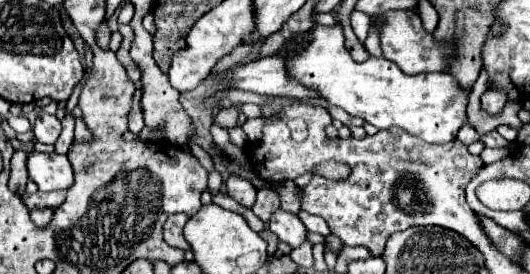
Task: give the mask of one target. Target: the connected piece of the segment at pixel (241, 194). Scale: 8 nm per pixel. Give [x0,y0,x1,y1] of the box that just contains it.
[227,174,257,208]

